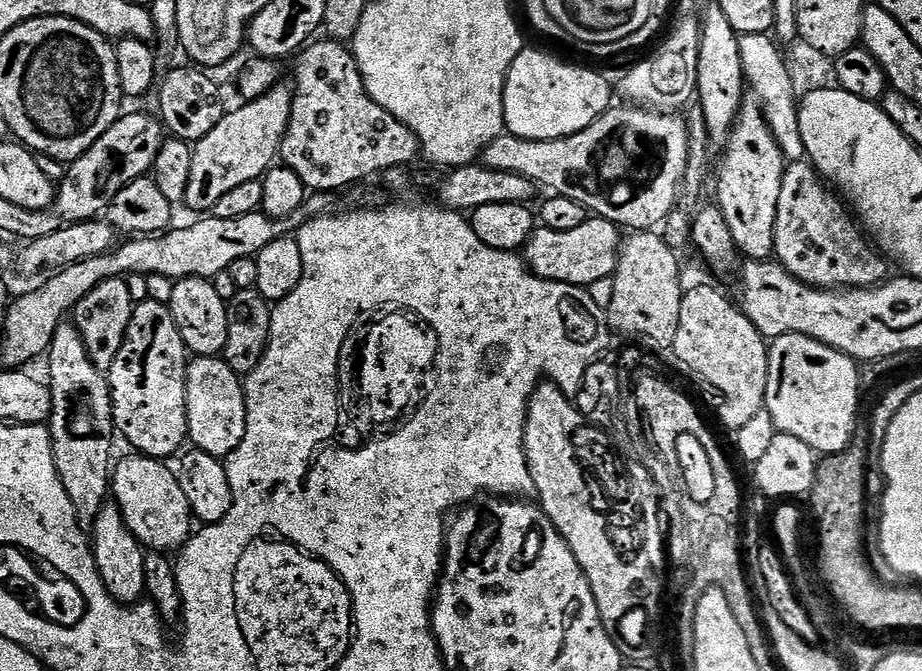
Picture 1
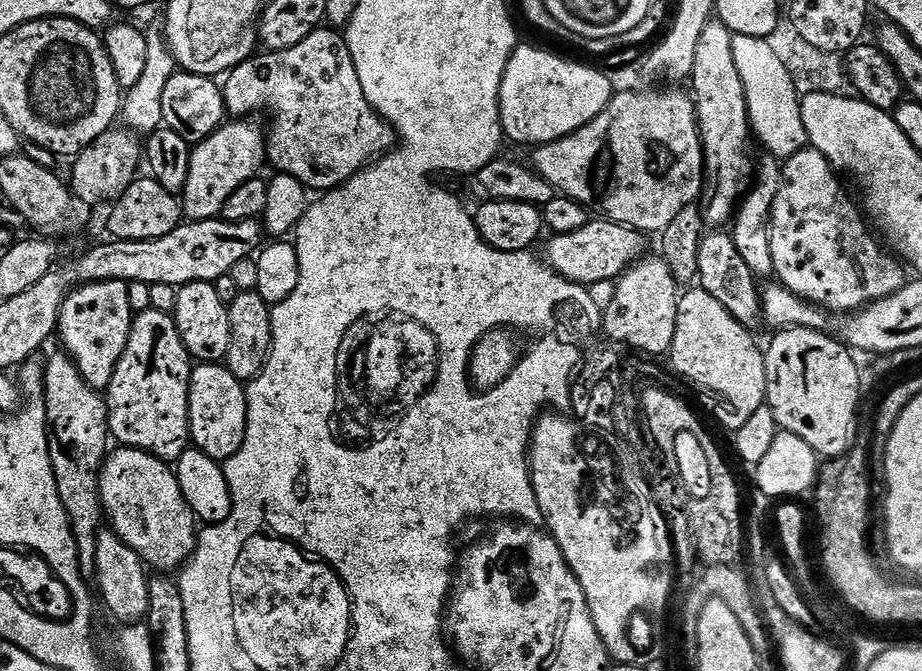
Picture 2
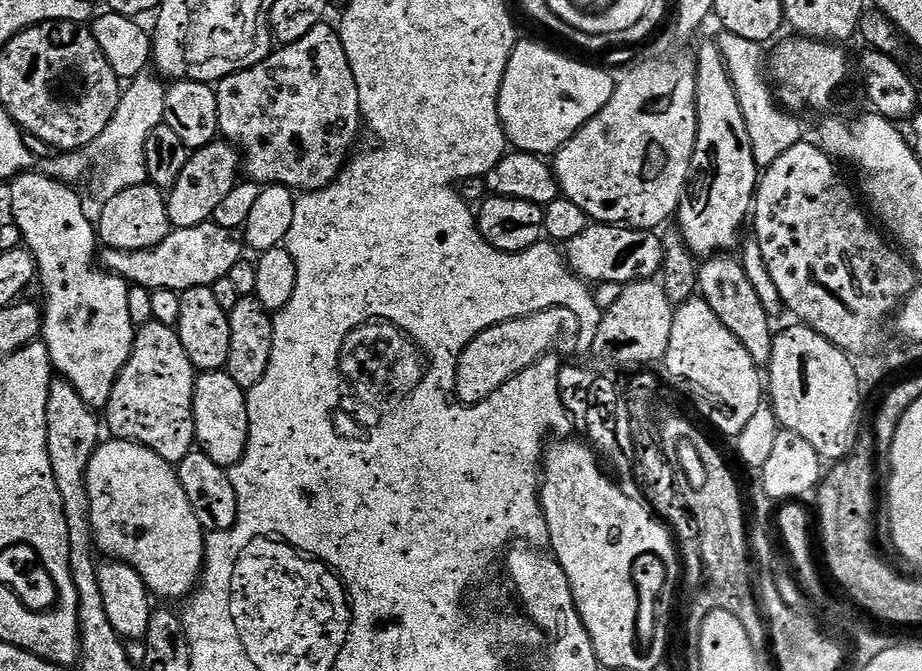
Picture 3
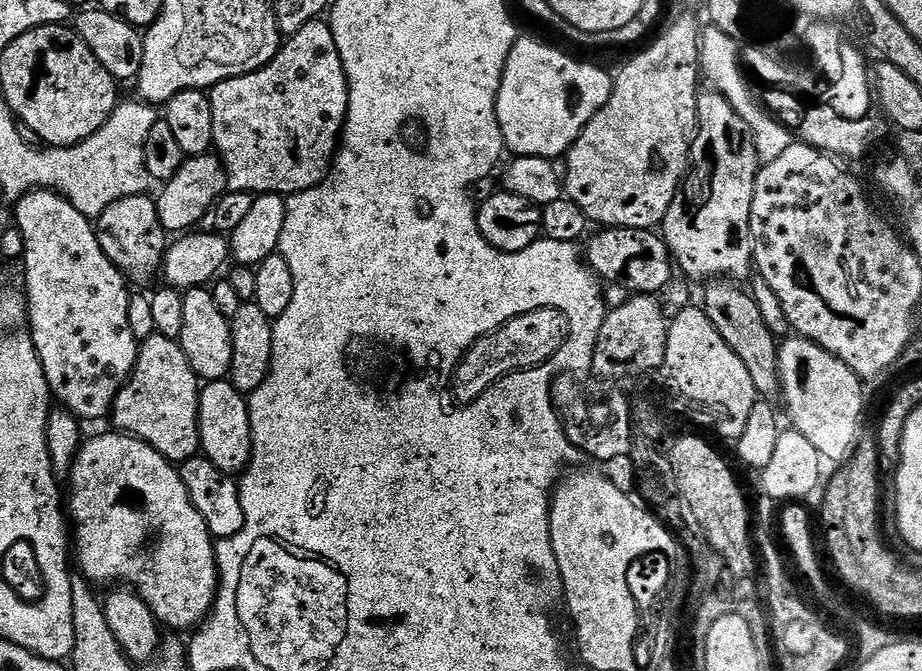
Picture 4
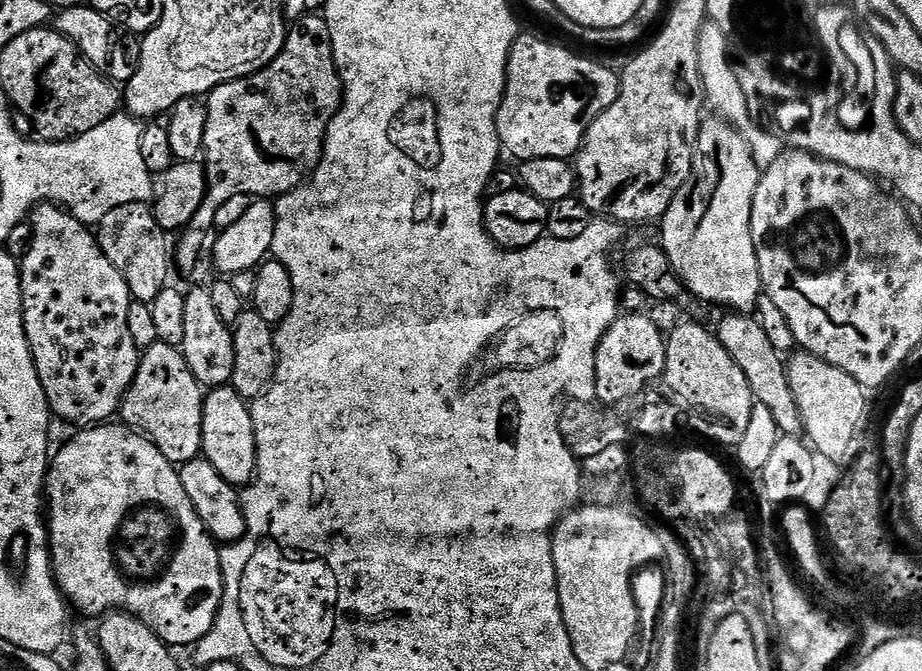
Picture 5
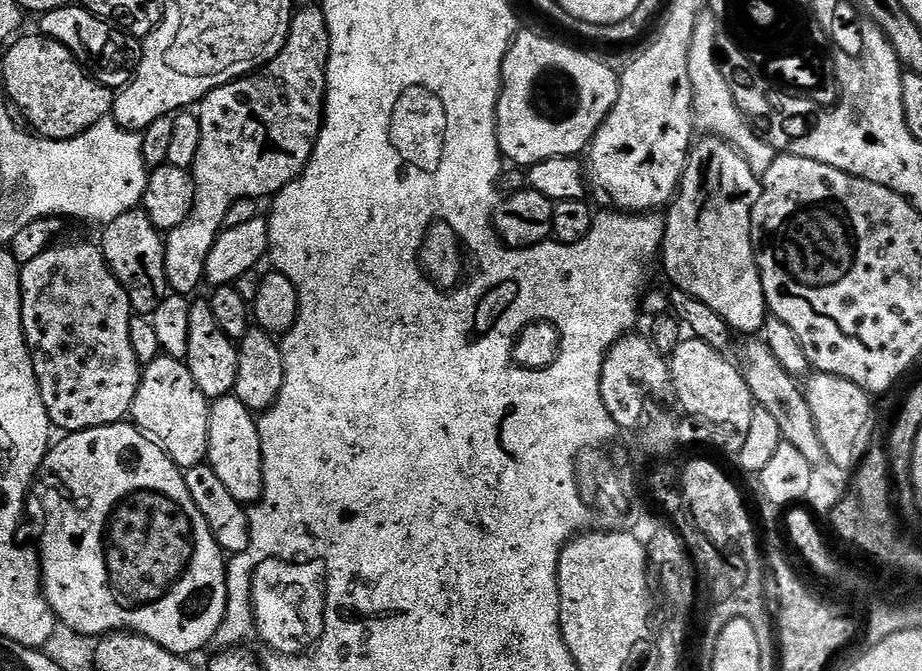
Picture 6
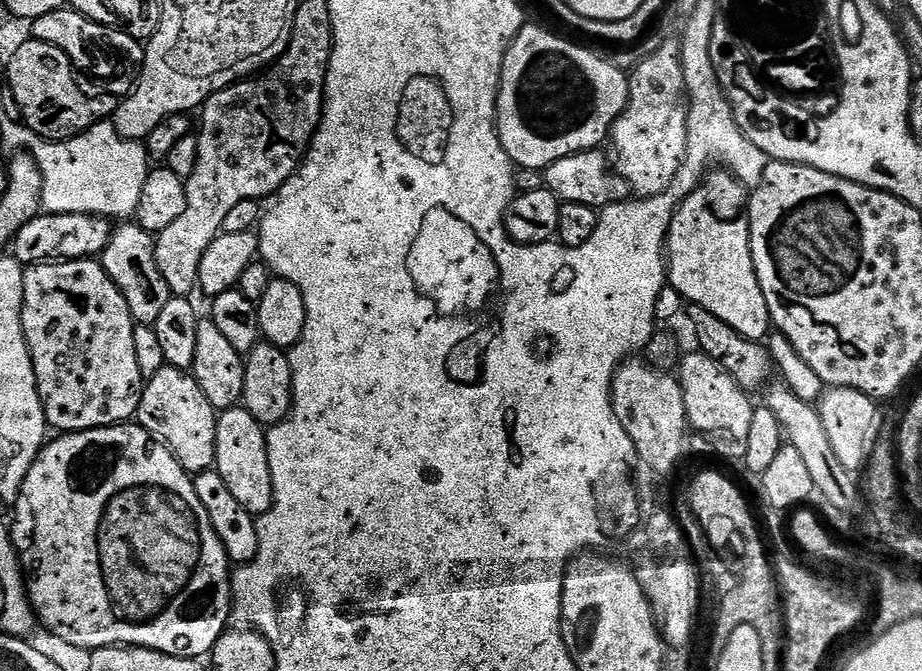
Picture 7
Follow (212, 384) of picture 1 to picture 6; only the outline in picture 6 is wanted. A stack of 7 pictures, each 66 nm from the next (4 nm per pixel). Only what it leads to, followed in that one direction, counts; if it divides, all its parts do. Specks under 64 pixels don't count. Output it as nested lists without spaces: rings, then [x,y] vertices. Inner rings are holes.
[[[235,394],[223,396],[210,404],[210,446],[207,464],[218,474],[230,494],[245,506],[256,503],[264,494],[264,471],[262,470],[262,442],[258,438],[257,417]]]

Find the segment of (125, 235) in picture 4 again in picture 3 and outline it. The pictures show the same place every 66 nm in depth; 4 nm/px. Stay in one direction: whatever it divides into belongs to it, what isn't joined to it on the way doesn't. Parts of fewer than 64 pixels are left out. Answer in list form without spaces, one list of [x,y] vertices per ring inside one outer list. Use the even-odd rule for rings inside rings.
[[[151,182],[130,186],[130,190],[122,190],[107,197],[103,203],[104,209],[100,212],[100,221],[97,219],[94,227],[98,233],[99,243],[104,248],[123,252],[150,250],[157,248],[174,231],[165,193]]]

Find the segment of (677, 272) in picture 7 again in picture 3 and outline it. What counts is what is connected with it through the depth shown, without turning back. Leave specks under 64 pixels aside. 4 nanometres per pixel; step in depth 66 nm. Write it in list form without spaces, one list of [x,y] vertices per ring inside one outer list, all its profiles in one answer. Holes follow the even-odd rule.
[[[719,43],[702,45],[700,53],[695,53],[694,59],[696,61],[696,154],[694,160],[699,171],[695,173],[684,199],[681,200],[680,210],[676,213],[674,220],[693,255],[697,258],[707,258],[717,254],[731,253],[741,243],[740,231],[744,228],[744,219],[747,216],[749,219],[754,208],[758,169],[750,142],[750,130],[746,130],[746,118],[742,114],[742,106],[738,106],[736,91],[728,76],[728,70],[724,66]]]

